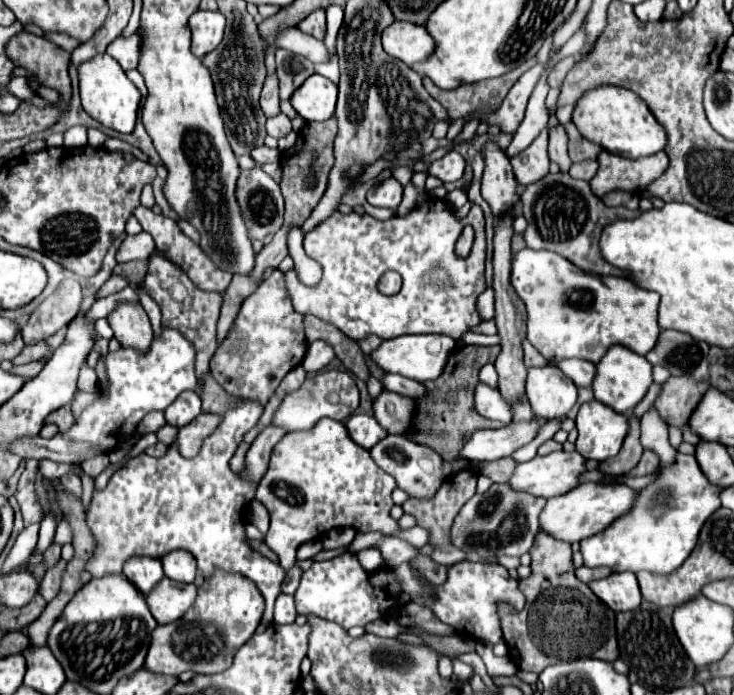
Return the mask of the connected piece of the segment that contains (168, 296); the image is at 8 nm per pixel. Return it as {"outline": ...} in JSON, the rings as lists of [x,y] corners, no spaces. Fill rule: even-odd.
{"outline":[[[153,257],[149,263],[149,271],[143,283],[143,289],[159,303],[161,313],[163,313],[163,325],[165,327],[175,327],[179,329],[197,349],[197,361],[195,369],[199,379],[209,371],[209,359],[213,357],[217,349],[215,341],[215,329],[217,329],[217,319],[219,319],[219,309],[223,305],[223,295],[221,293],[211,293],[211,291],[201,291],[191,279],[187,279],[185,271],[177,267],[173,261],[165,257]]]}

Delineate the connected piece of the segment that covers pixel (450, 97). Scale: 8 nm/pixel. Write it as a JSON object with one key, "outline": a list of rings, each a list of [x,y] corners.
{"outline":[[[531,59],[529,63],[523,63],[521,67],[495,77],[495,79],[485,79],[481,83],[465,83],[457,89],[439,89],[429,77],[423,79],[425,89],[429,91],[429,95],[433,99],[437,99],[449,113],[451,119],[457,117],[465,117],[471,111],[475,111],[481,105],[501,105],[501,101],[505,99],[505,95],[509,93],[509,89],[515,85],[515,81],[525,73],[525,69],[533,67],[537,61]]]}

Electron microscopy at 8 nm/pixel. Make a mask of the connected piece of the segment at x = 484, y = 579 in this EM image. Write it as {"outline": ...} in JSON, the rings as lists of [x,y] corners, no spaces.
{"outline":[[[461,561],[453,565],[449,569],[447,581],[435,587],[435,595],[437,595],[435,603],[429,603],[425,599],[421,603],[433,609],[433,613],[443,623],[455,627],[459,635],[467,635],[477,641],[491,641],[491,643],[503,641],[497,603],[507,601],[516,611],[523,609],[526,603],[525,596],[517,587],[517,579],[513,579],[503,565],[485,565],[485,563],[471,563],[471,561]]]}

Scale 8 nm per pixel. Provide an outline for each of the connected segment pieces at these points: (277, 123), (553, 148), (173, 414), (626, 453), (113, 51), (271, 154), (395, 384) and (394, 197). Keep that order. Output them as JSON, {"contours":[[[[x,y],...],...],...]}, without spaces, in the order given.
{"contours":[[[[277,115],[277,117],[271,117],[267,119],[267,133],[273,135],[273,137],[285,137],[291,133],[291,119],[287,115]]],[[[561,123],[551,127],[551,131],[549,131],[549,159],[559,163],[561,171],[569,171],[569,167],[571,167],[571,159],[567,155],[567,135],[565,135],[565,127]]],[[[183,391],[177,403],[171,403],[165,409],[165,419],[173,427],[189,425],[201,413],[201,399],[195,391]]],[[[631,419],[629,425],[631,425],[629,435],[625,437],[625,443],[623,443],[621,451],[613,459],[607,459],[607,461],[599,463],[597,469],[601,473],[621,477],[621,475],[629,473],[639,463],[641,453],[643,453],[643,447],[639,443],[639,419]]],[[[135,33],[133,37],[117,37],[109,47],[107,53],[123,67],[123,71],[131,71],[137,67],[137,57],[139,57],[139,35]]],[[[255,147],[253,151],[251,151],[251,157],[253,157],[253,161],[257,163],[257,165],[263,165],[263,163],[271,163],[271,161],[279,161],[279,157],[281,157],[281,153],[279,153],[279,149],[269,149],[269,147]]],[[[383,373],[381,383],[383,383],[383,389],[399,395],[407,395],[407,397],[421,397],[425,393],[425,387],[419,381],[413,381],[397,373]]],[[[393,177],[383,181],[381,185],[377,185],[375,189],[371,189],[367,193],[367,201],[375,207],[385,207],[385,209],[397,209],[403,197],[403,187],[399,181],[395,181]]]]}

